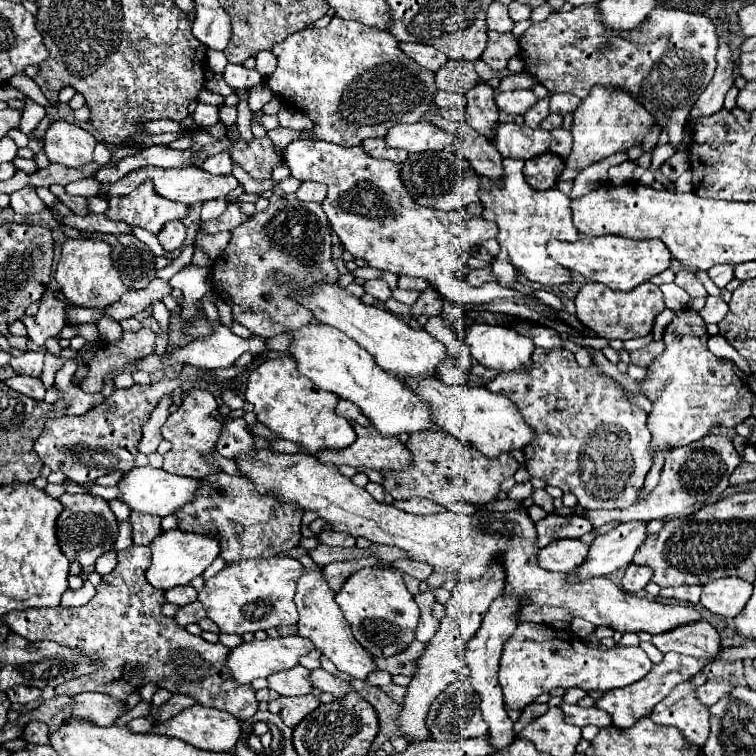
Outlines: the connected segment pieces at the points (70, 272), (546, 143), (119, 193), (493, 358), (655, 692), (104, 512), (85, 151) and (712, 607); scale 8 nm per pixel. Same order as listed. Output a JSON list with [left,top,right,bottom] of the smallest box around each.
[[56,238,128,308],[494,122,552,158],[98,166,238,204],[460,324,534,372],[594,654,706,728],[58,492,118,574],[44,120,96,168],[700,578,752,618]]

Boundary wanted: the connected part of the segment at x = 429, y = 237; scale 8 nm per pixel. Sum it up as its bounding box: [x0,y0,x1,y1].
[284,140,524,304]

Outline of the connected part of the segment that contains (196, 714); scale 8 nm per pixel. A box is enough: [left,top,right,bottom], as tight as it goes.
[152,704,242,752]

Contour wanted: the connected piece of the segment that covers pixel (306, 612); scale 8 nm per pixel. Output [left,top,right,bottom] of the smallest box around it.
[296,566,376,680]

